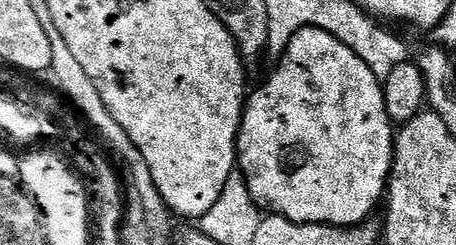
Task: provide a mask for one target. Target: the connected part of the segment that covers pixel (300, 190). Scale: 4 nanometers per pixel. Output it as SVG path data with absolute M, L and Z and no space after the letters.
M307 27L299 30L288 42L286 52L277 61L278 69L263 82L262 88L249 93L246 111L242 114L242 125L238 131L237 171L242 172L251 198L262 210L269 210L275 216L283 216L297 224L330 224L334 228L353 228L356 224L365 224L371 219L374 207L381 205L387 191L387 180L390 179L390 168L393 166L394 140L396 128L390 119L384 94L383 81L378 79L364 59L357 56L348 46L324 29Z

